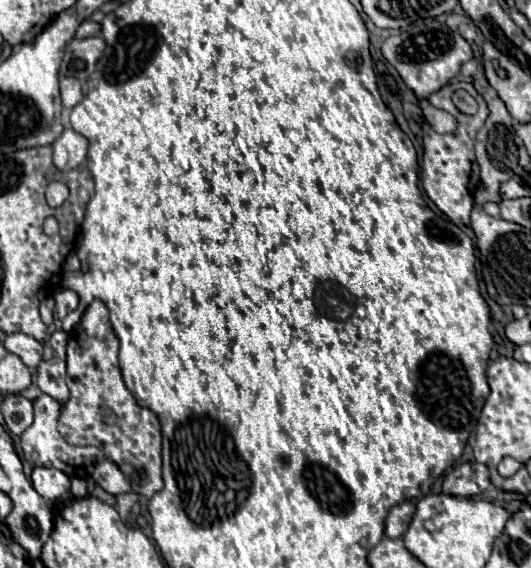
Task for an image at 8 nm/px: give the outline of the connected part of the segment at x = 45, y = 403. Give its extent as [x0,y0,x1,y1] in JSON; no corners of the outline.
[20,395,106,477]

